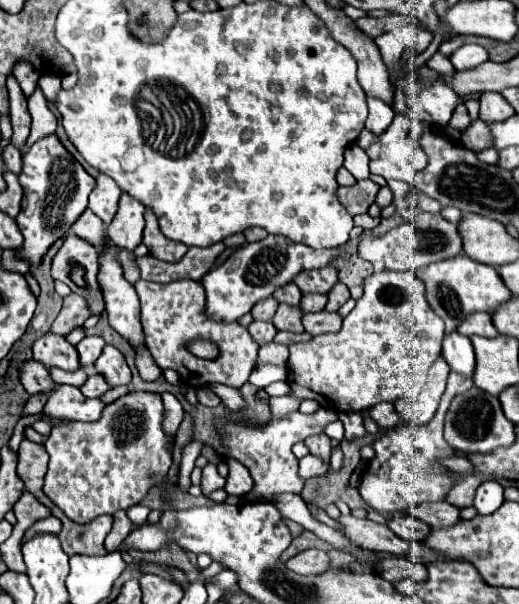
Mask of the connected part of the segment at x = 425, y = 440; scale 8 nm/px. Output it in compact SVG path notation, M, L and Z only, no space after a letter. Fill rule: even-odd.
M449 373L447 389L441 397L435 417L421 427L395 427L385 433L385 437L373 443L375 459L365 465L363 483L359 487L361 497L379 513L387 511L407 511L427 501L443 501L445 493L451 489L453 479L447 475L445 467L439 463L439 457L455 455L455 451L443 439L443 419L449 409L449 403L461 391L467 391L473 385L471 379L459 373Z

